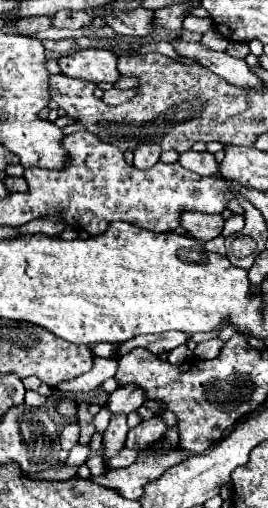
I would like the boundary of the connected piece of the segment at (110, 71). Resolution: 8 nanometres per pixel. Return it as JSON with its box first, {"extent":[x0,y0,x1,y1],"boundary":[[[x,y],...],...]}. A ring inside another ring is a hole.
{"extent":[58,49,122,83],"boundary":[[[80,49],[58,59],[66,77],[86,79],[92,83],[116,83],[122,75],[118,71],[118,55],[106,49]]]}

